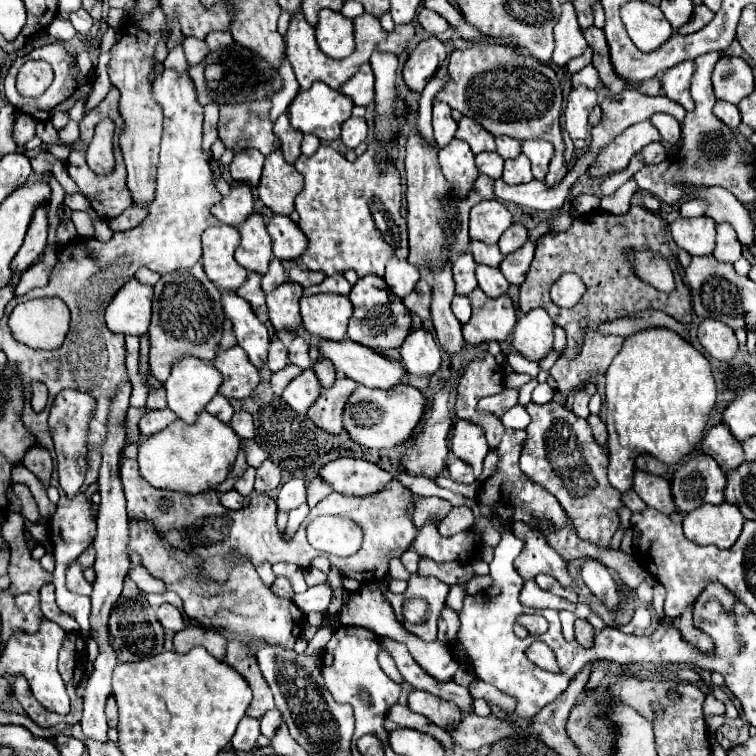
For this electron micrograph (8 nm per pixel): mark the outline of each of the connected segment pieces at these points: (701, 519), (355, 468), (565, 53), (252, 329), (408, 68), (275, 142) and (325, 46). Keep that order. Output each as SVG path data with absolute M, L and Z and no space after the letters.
M704 504L684 516L684 536L696 544L714 544L730 548L744 524L744 516L734 504Z
M356 458L332 460L320 470L320 476L330 482L336 492L348 496L374 494L392 480L392 474L386 470L378 468L372 462Z
M570 2L564 4L564 8L562 8L560 20L554 28L554 42L556 42L556 48L554 48L552 62L556 66L566 66L566 62L572 56L580 56L588 46L582 36L582 30L580 30L576 10Z
M222 292L220 304L224 308L226 318L232 320L238 344L246 350L250 362L256 368L262 368L268 356L268 330L256 318L250 304L244 298L238 298L236 292Z
M438 38L422 40L412 50L402 70L402 76L408 88L414 92L422 92L428 80L436 74L438 66L444 62L444 58L446 58L446 48Z
M246 100L242 104L224 104L220 108L218 138L238 150L256 148L264 156L280 148L280 140L272 132L268 118L270 100Z
M322 10L316 24L316 42L330 58L346 58L354 52L354 22L340 12Z

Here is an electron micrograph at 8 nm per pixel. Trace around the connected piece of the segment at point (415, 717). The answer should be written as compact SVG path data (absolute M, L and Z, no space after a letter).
M394 704L388 714L386 714L388 720L396 722L398 726L404 726L404 728L412 728L412 730L418 730L418 732L426 732L430 736L434 736L436 740L440 740L444 744L444 748L450 748L452 746L452 738L450 734L444 730L444 728L438 728L436 724L432 724L426 716L420 716L416 712L410 712L408 706L402 706L402 704Z

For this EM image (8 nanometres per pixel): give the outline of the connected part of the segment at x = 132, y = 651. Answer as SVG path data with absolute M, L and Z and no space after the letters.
M124 582L122 594L126 596L122 596L116 602L116 608L112 608L110 620L108 620L108 634L112 636L112 646L116 648L118 662L138 662L154 654L160 654L164 644L164 628L160 626L154 608L148 604L146 594L142 594L136 584L134 588L132 586L126 588L126 582Z

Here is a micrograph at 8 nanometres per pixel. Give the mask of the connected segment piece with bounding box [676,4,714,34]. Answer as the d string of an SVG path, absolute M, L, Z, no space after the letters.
M700 4L700 6L694 8L690 20L688 20L684 26L680 26L676 32L678 32L678 34L692 34L692 32L698 32L698 30L704 28L712 18L714 18L714 12L708 10L704 4Z

